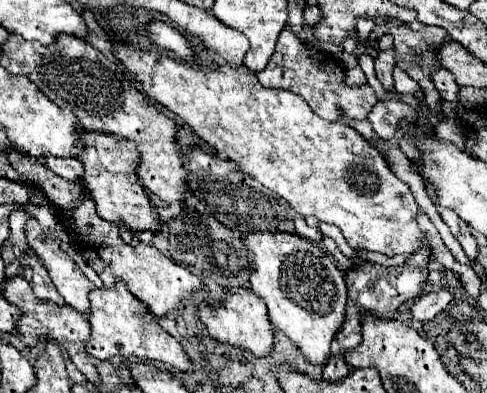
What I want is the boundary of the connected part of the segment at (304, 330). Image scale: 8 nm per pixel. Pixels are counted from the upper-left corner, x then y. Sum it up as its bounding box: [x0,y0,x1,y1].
[242,232,346,366]

